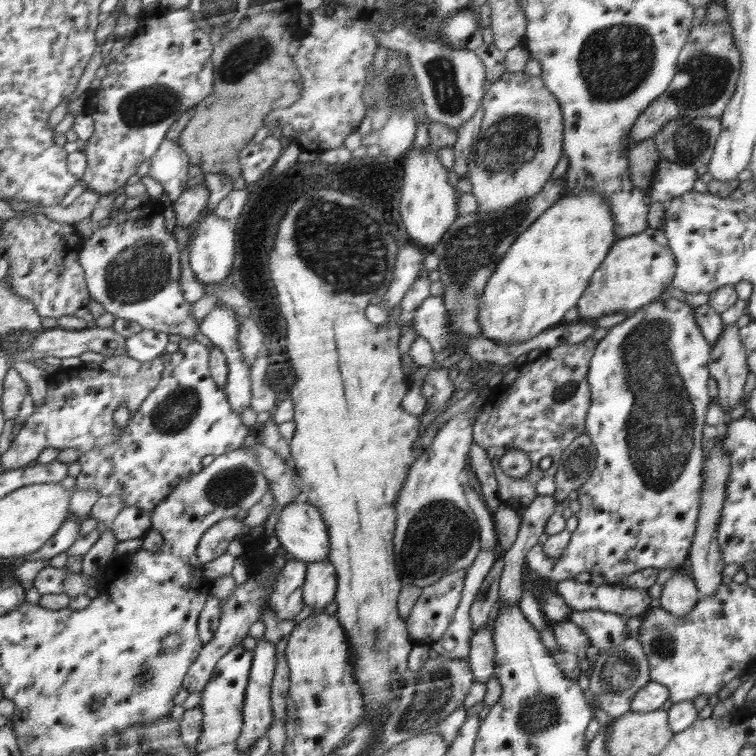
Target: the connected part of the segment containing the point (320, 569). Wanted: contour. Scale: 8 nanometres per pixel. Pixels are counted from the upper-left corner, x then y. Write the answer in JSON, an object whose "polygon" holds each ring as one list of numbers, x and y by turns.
{"polygon":[[328,558,307,563,303,590,304,605,313,608,315,613,322,612,334,601,337,595,337,571]]}

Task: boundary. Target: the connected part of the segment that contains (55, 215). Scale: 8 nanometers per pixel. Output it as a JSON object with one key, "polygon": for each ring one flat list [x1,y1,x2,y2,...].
{"polygon":[[87,188,71,205,62,207,61,205,49,206,41,211,51,219,61,223,77,225,84,218,91,217,102,200,102,192]]}

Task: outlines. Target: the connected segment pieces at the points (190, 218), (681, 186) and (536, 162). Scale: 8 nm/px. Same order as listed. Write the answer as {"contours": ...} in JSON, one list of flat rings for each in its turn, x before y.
{"contours":[[[200,183,182,191,182,194,172,202,176,225,188,227,199,218,203,208,207,206,208,196,208,187]],[[662,158,653,175,650,198,666,205,673,198,693,190,698,178,695,165,679,165]],[[524,71,504,73,490,85,490,94,485,94,482,106,483,120,480,136,473,142,467,178,472,183,472,194,482,212,506,210,526,197,533,197,548,184,556,162,562,156,562,112,556,96,548,90,540,76,529,76]]]}

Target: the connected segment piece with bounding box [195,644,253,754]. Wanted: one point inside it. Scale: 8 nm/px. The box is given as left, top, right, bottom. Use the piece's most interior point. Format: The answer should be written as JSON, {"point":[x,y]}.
{"point":[222,700]}

